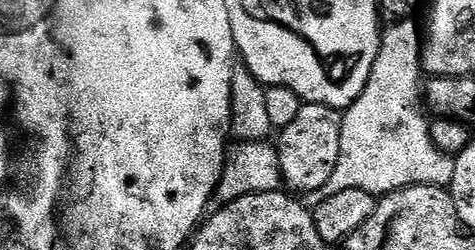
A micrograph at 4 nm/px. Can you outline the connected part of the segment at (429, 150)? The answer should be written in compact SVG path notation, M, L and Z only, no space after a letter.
M411 17L400 19L387 25L391 27L382 28L377 61L373 61L373 73L369 73L369 81L361 97L357 97L357 101L353 101L353 105L342 112L340 156L333 175L321 190L323 195L339 193L341 189L365 189L365 193L382 197L391 191L415 185L450 188L455 160L437 149L437 145L433 145L428 116L423 116L425 103L421 98L421 80L419 81L421 35L419 39L419 27L413 20Z

